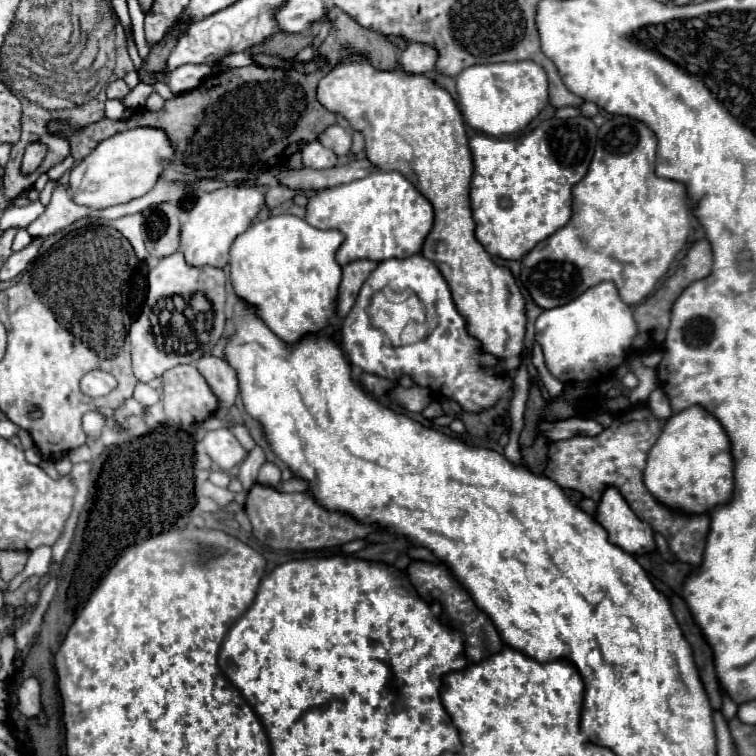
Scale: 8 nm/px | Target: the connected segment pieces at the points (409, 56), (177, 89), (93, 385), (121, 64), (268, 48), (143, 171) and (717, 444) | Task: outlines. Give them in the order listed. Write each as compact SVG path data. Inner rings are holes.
M410 43L398 57L398 67L406 73L406 75L422 75L426 71L434 69L438 53L428 47L428 45L420 45L420 43Z
M182 65L176 71L172 71L166 81L172 93L186 93L202 85L202 81L212 73L210 65Z
M90 371L82 377L82 391L90 397L100 397L106 395L108 391L112 391L117 385L116 380L107 372Z
M120 21L116 23L116 69L114 69L114 77L124 77L128 71L134 71L134 63L128 55L128 47L126 47L126 31L120 25Z
M276 31L270 39L264 39L260 45L254 45L250 53L268 53L268 55L276 55L282 59L290 59L298 51L308 47L312 41L314 41L314 35Z
M136 127L104 139L88 157L78 161L70 171L70 191L78 205L106 209L130 203L154 189L158 177L174 161L176 149L162 127Z
M688 407L672 415L648 453L644 483L658 503L686 515L710 513L718 505L732 501L734 475L730 441L718 419L702 407Z

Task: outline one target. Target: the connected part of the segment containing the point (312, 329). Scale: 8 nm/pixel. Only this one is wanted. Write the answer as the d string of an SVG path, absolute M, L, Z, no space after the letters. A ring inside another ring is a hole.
M270 215L264 221L256 221L248 231L236 237L230 249L230 283L234 293L246 301L248 307L278 335L284 343L296 343L308 335L320 333L332 325L336 317L338 287L342 281L342 267L336 261L336 251L342 245L344 235L340 231L320 231L310 227L306 219L294 215Z

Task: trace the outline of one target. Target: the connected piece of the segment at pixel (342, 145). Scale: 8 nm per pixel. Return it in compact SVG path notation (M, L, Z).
M334 125L334 127L328 127L320 137L320 143L330 147L336 155L346 155L350 151L350 145L352 145L352 135L348 129L340 127L340 125Z

